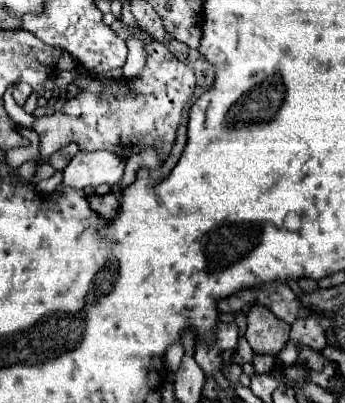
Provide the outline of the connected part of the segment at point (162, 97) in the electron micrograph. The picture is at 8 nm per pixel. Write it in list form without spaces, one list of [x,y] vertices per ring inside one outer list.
[[[122,20],[112,24],[118,38],[140,38],[146,50],[146,66],[136,78],[114,78],[110,82],[100,82],[94,78],[76,78],[78,94],[68,99],[64,106],[52,114],[42,116],[32,124],[32,130],[40,136],[40,154],[48,158],[56,150],[70,142],[76,142],[80,150],[108,150],[120,158],[130,158],[144,148],[156,148],[158,158],[164,162],[176,138],[176,128],[182,116],[186,100],[194,92],[194,72],[182,64],[164,44],[142,34],[140,28],[128,26]]]

